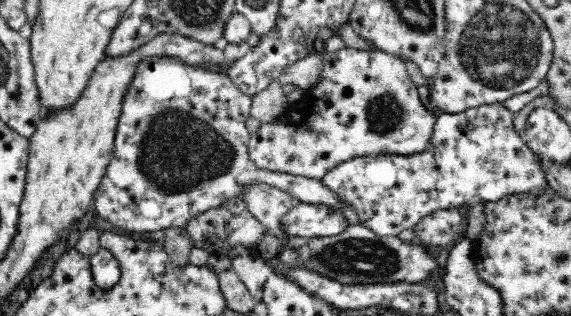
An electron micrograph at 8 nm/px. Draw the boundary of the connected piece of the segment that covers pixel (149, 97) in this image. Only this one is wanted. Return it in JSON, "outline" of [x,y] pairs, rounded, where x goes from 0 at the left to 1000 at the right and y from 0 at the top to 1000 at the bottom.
{"outline":[[[263,174],[238,206],[219,294],[200,434],[198,503],[165,617],[172,684],[200,718],[224,734],[324,718],[335,693],[389,655],[403,630],[422,627],[455,582],[504,608],[524,639],[580,655],[611,715],[637,706],[620,652],[604,639],[564,566],[525,563],[450,528],[436,487],[438,421],[429,392],[441,310],[408,263],[392,215],[370,225],[350,206],[336,209],[306,177]]]}

